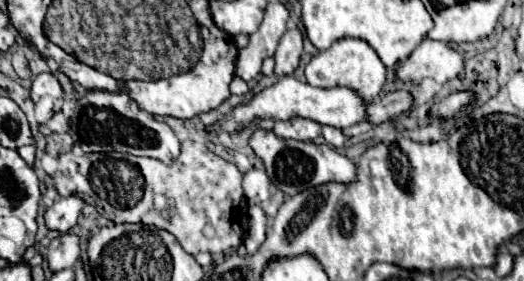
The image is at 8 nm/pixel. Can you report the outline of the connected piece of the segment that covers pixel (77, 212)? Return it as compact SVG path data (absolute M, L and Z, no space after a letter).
M77 195L61 197L59 201L55 201L45 211L47 229L59 231L59 233L67 233L69 229L73 229L77 225L77 219L81 217L85 207L87 207L87 203L83 199L79 199Z

